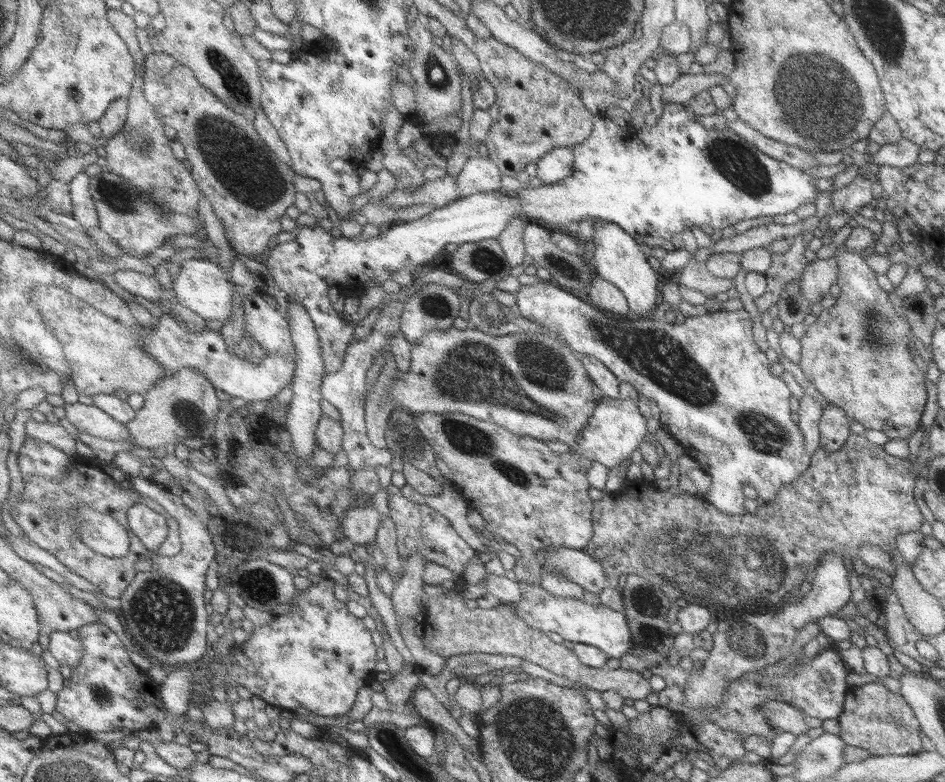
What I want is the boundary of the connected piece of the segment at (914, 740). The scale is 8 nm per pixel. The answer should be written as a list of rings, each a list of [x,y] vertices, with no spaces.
[[[880,681],[850,686],[837,720],[840,723],[840,739],[847,746],[866,750],[871,756],[916,755],[924,750],[919,736],[919,723],[911,707],[901,695],[890,692]]]

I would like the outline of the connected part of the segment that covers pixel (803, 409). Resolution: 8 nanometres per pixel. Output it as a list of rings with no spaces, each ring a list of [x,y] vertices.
[[[804,394],[799,400],[798,428],[804,436],[804,446],[810,455],[821,446],[819,436],[819,422],[824,408],[812,396]]]

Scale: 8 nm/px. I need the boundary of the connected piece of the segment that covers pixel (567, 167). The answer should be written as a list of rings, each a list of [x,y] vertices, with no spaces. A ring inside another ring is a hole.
[[[572,147],[552,148],[536,164],[537,177],[545,185],[555,185],[570,176],[574,167]]]

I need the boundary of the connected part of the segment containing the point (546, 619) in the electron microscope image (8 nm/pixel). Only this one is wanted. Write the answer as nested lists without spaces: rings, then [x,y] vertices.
[[[520,583],[522,599],[514,603],[514,612],[530,628],[544,633],[560,634],[564,640],[574,644],[587,644],[606,653],[608,658],[620,658],[632,651],[632,636],[623,612],[616,612],[604,605],[593,606],[582,599],[562,598],[552,595],[541,585]]]

